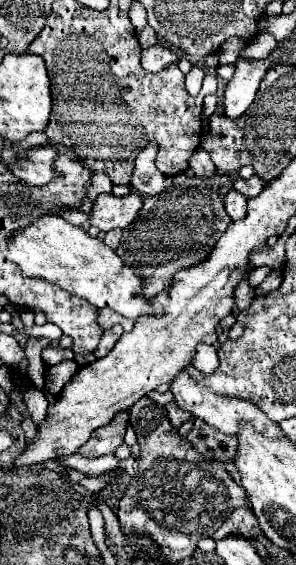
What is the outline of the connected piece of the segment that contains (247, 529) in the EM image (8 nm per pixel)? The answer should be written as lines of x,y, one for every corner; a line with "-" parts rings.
244,506
244,508
238,508
236,512
232,512
232,516
214,532
212,538
218,540
218,538
224,538
228,534
242,534
244,538
254,540
254,538
258,538
262,534
262,530
260,530
260,526
256,522
254,512

